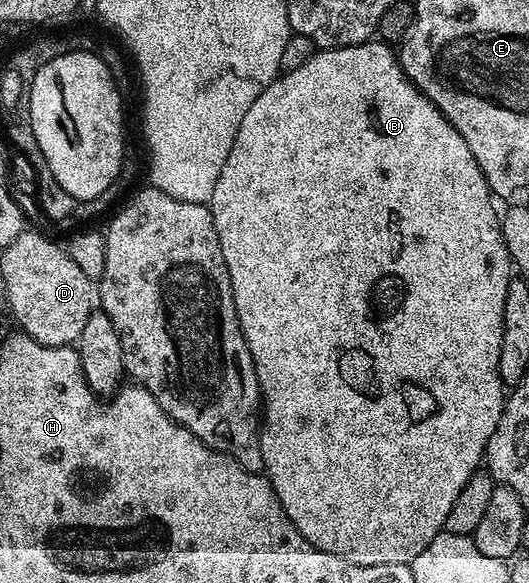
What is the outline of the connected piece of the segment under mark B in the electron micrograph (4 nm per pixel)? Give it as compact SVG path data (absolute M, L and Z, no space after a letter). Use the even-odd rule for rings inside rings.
M368 40L356 46L346 46L336 50L319 48L310 60L301 64L301 68L280 73L279 77L273 80L273 84L269 84L269 88L265 88L265 92L261 92L261 96L253 100L249 112L245 112L245 120L241 120L241 128L237 128L237 140L233 140L233 148L229 148L229 160L225 160L225 168L221 168L221 176L217 176L217 188L213 188L209 205L213 224L217 228L217 240L221 244L221 256L225 256L225 268L229 272L229 284L233 292L237 320L241 324L241 332L249 344L249 352L255 361L261 395L259 443L263 470L267 481L275 489L281 508L306 542L341 560L349 560L349 564L358 566L410 564L417 556L421 556L421 552L425 552L425 548L429 548L429 544L438 534L444 533L449 508L453 508L453 500L457 500L461 488L465 488L467 481L480 469L487 452L487 445L501 420L505 405L505 387L499 375L499 365L505 320L505 292L513 277L513 259L503 239L500 211L495 211L496 199L473 152L469 152L469 144L465 144L461 132L457 132L457 128L449 124L446 116L411 83L399 62L398 53L388 43L382 40Z

